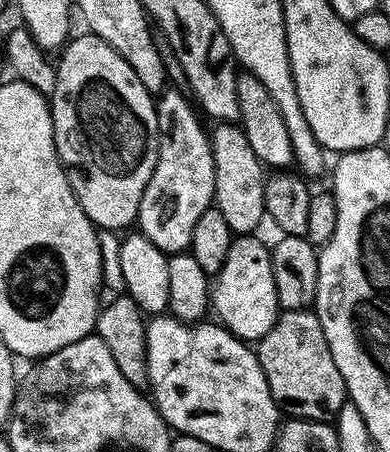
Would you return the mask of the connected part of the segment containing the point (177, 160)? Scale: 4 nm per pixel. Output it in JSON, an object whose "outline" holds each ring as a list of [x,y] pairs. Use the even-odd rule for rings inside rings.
{"outline":[[[169,87],[156,98],[157,162],[143,191],[136,220],[139,232],[167,255],[188,250],[195,223],[199,215],[213,205],[215,191],[215,167],[209,133],[201,126],[202,118],[194,102],[183,94],[180,88]]]}

